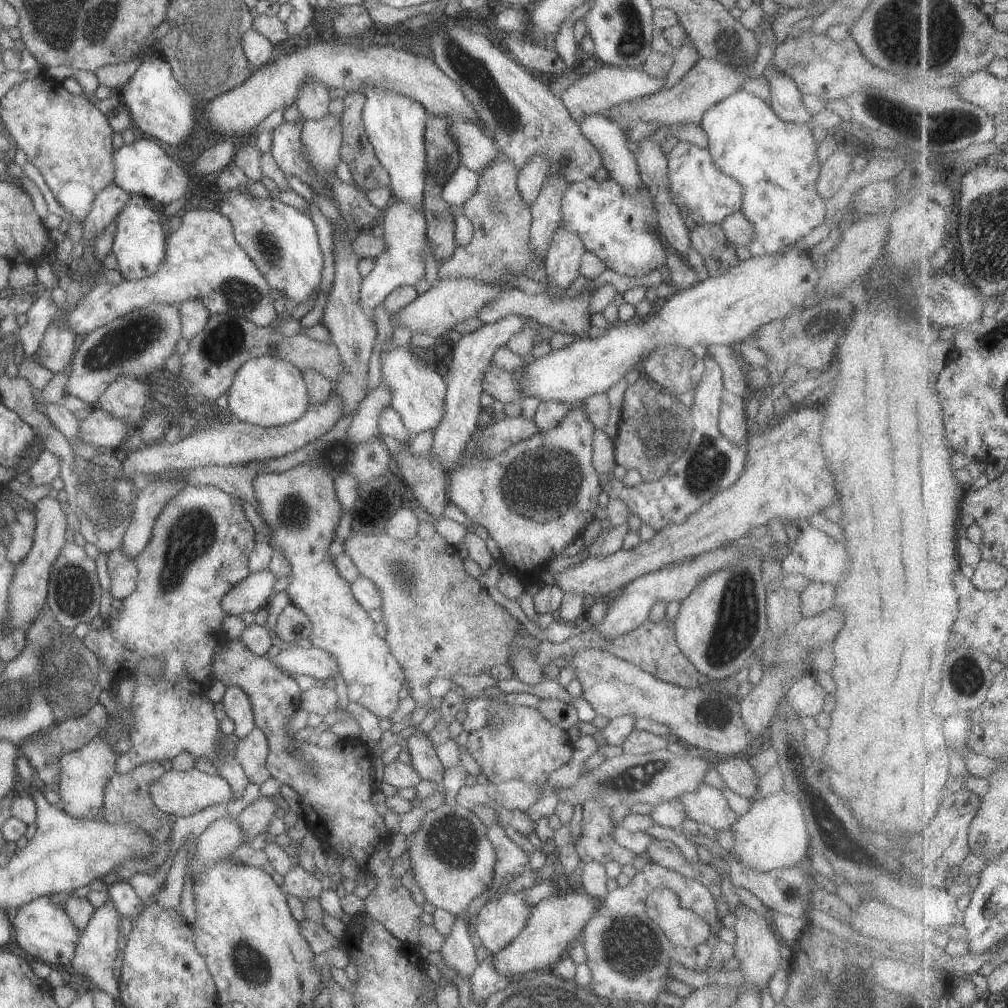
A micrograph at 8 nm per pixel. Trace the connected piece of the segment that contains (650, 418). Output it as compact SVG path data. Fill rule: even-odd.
M642 376L626 388L615 437L612 438L614 463L626 470L635 468L645 482L657 480L665 474L669 465L687 448L692 431L689 408L674 395L649 388L649 383Z

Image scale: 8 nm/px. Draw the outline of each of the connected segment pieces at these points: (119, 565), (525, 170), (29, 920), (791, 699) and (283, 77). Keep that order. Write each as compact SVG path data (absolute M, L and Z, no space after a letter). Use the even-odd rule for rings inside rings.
M120 548L107 553L106 573L110 578L111 598L123 600L136 585L137 571L134 559L121 554Z
M532 156L529 162L518 169L516 187L523 202L528 205L537 196L545 177L549 174L550 162L544 156Z
M42 896L17 907L10 917L13 938L25 954L56 969L61 969L70 962L79 932L61 907L55 906L46 896Z
M806 671L783 695L783 701L799 719L808 716L815 718L817 713L822 710L824 696L825 693L816 683L813 673Z
M317 41L309 46L297 48L293 53L284 54L282 52L279 58L275 58L274 62L270 61L258 69L253 69L252 73L240 85L220 94L213 100L207 101L201 109L200 117L202 117L203 111L203 117L218 138L244 140L252 129L268 114L278 108L288 107L294 102L300 91L300 86L307 79L314 80L328 89L343 88L347 93L359 91L366 86L377 87L382 91L391 91L415 100L431 115L447 117L453 120L473 121L480 124L476 110L463 94L461 87L446 74L443 74L431 59L416 56L389 45L378 48L374 45L369 48L355 48L355 46L349 46L349 44L343 44L343 46L341 44L331 44L329 41Z

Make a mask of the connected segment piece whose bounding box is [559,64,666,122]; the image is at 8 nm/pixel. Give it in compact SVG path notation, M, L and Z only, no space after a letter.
M600 65L593 72L582 72L573 84L570 84L559 96L569 116L579 122L584 116L603 114L609 107L619 103L629 102L633 99L650 95L661 90L665 84L665 78L657 78L645 74L640 68L621 68L611 65Z

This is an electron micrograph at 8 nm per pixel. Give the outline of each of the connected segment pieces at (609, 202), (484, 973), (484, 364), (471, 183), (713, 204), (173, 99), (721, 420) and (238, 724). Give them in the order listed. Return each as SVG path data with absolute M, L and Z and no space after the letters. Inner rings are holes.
M593 177L569 184L560 200L561 220L560 226L579 237L584 250L593 252L603 262L605 268L617 274L633 277L641 276L651 270L655 270L664 264L664 246L655 230L654 208L649 191L643 185L633 195L625 194L619 183L607 178L597 182Z
M487 955L477 963L468 978L471 1000L478 1006L490 994L505 988L511 979L512 977L500 977L493 968L492 956Z
M507 315L492 323L485 323L473 329L473 332L460 335L451 348L451 360L443 377L445 385L443 416L437 426L432 430L433 438L429 450L429 458L437 457L445 472L449 473L457 464L464 451L465 443L476 432L477 417L481 411L479 395L482 390L480 382L483 371L489 366L490 358L496 348L503 347L504 343L519 332L527 318L521 315Z
M459 164L444 182L441 188L441 198L448 205L462 205L474 193L477 181L477 172Z
M677 141L667 152L666 171L668 189L681 216L689 216L696 225L719 224L728 214L740 210L741 185L731 177L721 174L713 166L706 148Z
M145 55L137 66L134 74L129 78L120 91L117 93L122 105L129 113L133 130L143 136L151 136L155 140L160 140L167 145L182 144L185 140L192 141L193 124L195 124L195 108L196 102L194 96L190 95L172 76L169 68L169 63L165 62L159 56Z
M723 390L717 419L718 431L740 447L746 446L749 436L745 430L744 400L745 397Z
M226 687L220 700L225 714L234 724L232 732L236 738L243 738L254 727L252 708L247 695L237 687Z

